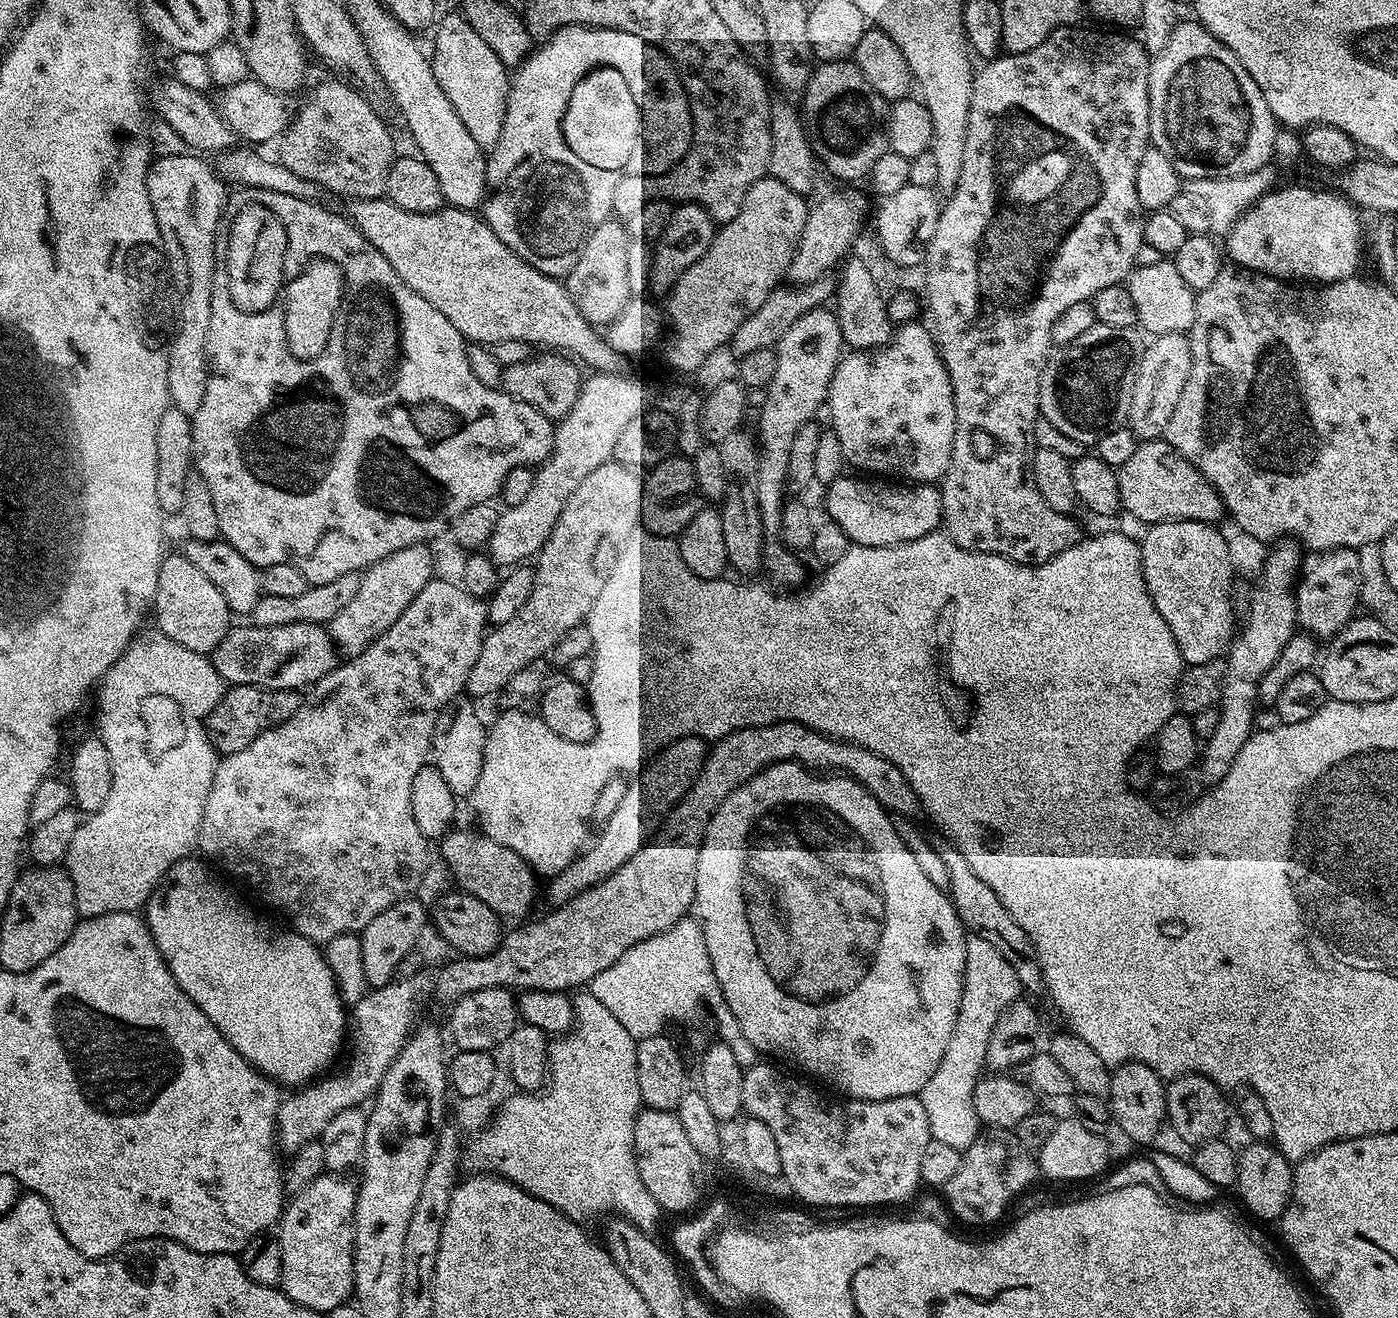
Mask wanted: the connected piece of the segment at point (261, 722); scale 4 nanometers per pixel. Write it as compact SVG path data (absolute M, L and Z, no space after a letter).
M258 686L229 687L208 716L206 721L208 736L221 757L229 756L250 746L250 742L254 742L258 734L286 722L290 714L294 714L294 710L300 708L301 703L301 693L296 690L274 690Z

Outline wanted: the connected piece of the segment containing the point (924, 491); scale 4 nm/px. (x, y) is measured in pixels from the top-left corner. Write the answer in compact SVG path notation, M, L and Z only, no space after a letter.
M845 474L827 485L827 517L845 530L852 544L890 546L913 541L941 525L941 494L935 485L907 484Z

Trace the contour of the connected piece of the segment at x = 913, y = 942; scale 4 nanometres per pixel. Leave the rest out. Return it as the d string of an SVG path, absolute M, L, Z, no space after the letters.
M795 760L778 762L768 768L763 768L754 778L747 780L738 790L734 790L718 806L718 810L710 818L708 832L704 836L704 841L698 854L698 878L696 879L696 903L695 911L700 911L698 923L704 930L706 938L706 950L710 954L710 962L714 966L714 974L718 978L718 986L724 995L724 1001L730 1006L734 1018L738 1018L738 1026L742 1026L742 1034L750 1038L750 1042L755 1046L757 1053L773 1052L776 1056L781 1056L784 1060L789 1060L792 1064L797 1064L801 1068L801 1073L809 1072L812 1076L817 1076L820 1080L825 1080L832 1088L837 1088L837 1093L853 1100L889 1100L890 1098L902 1098L903 1096L915 1096L930 1082L930 1074L938 1070L938 1062L942 1062L942 1054L946 1054L946 1045L950 1043L950 1034L954 1034L954 1022L958 1018L958 1006L962 998L964 989L964 967L966 966L966 942L964 937L966 929L961 924L958 914L954 910L951 899L943 888L934 886L930 878L918 867L918 861L910 850L898 838L898 830L892 825L892 816L884 809L880 803L873 798L868 791L863 788L856 780L843 774L817 774Z

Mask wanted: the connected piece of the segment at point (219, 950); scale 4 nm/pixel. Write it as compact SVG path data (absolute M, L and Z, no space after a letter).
M189 858L179 860L169 870L166 879L148 899L146 905L148 929L158 946L158 950L164 955L164 961L168 964L170 974L174 974L178 986L182 986L182 990L186 990L186 994L198 1006L198 1010L202 1010L202 1014L206 1014L206 1018L210 1018L210 1022L214 1022L214 1026L218 1026L222 1038L226 1038L226 1042L230 1042L230 1046L234 1046L234 1050L238 1050L238 1054L242 1054L242 1058L246 1058L246 1062L250 1062L263 1076L268 1077L277 1085L307 1086L325 1071L323 1068L335 1058L340 1043L346 1040L346 1005L340 998L340 991L336 988L336 980L332 977L330 966L324 961L324 953L306 937L298 936L291 930L279 932L278 929L271 928L266 921L259 920L242 901L235 900L208 873L209 865L204 864L199 864L196 858Z

